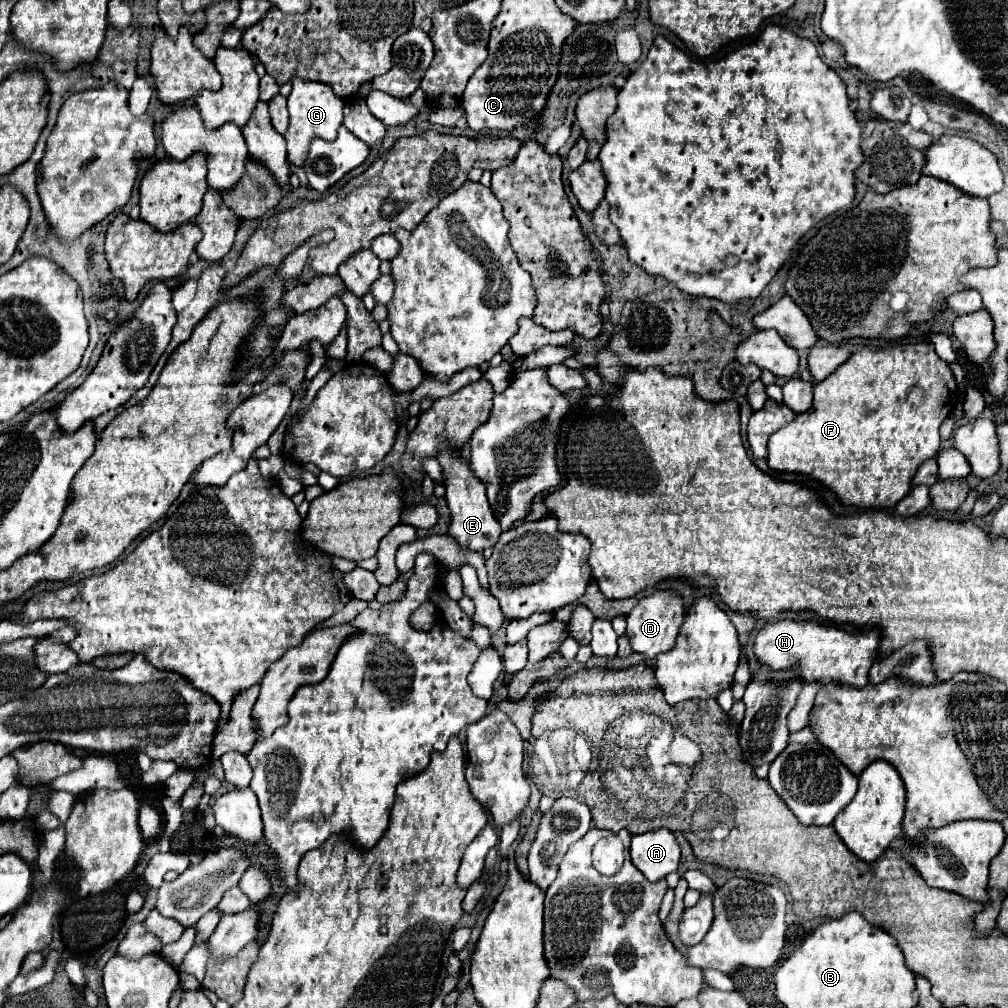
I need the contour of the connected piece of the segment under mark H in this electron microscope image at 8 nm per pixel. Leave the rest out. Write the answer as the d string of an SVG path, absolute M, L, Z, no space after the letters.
M766 622L754 638L754 656L770 670L798 670L798 678L806 684L848 684L864 688L868 684L868 670L876 660L880 632L876 628L860 632L844 632L838 628L820 626L814 622Z

